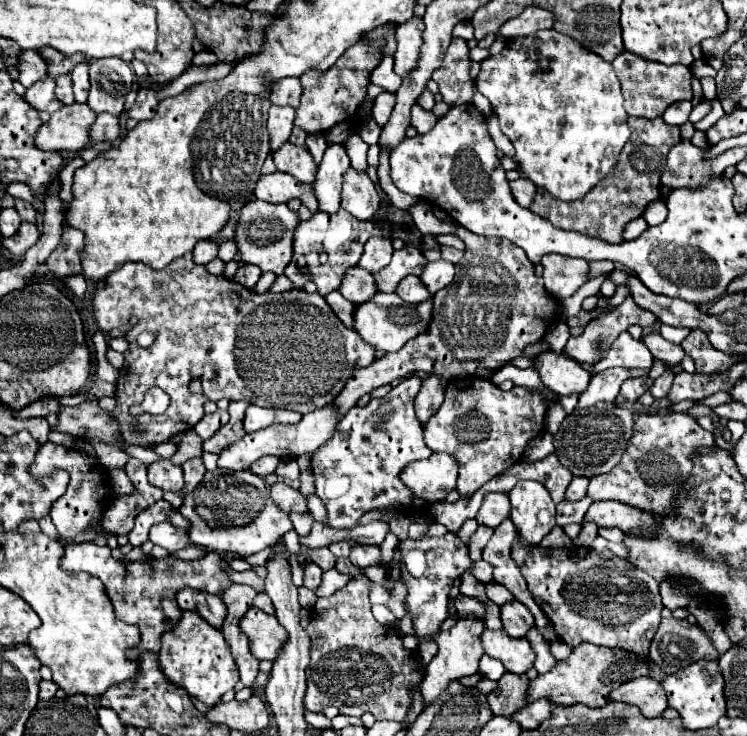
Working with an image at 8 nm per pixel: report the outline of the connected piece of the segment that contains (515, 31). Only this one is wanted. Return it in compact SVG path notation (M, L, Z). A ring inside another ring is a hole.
M529 7L519 17L509 19L499 31L499 35L505 41L511 41L515 37L527 37L539 29L551 29L553 25L553 13L541 9L541 7Z

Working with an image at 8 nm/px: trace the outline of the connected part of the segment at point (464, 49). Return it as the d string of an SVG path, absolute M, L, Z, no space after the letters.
M453 39L443 65L433 73L433 81L439 85L439 93L447 105L473 103L473 79L469 75L469 47L465 39Z

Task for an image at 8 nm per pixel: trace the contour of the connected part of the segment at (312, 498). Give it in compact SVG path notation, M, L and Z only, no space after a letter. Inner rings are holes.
M311 494L307 497L308 510L312 514L315 521L324 525L327 523L327 511L324 503L316 494Z

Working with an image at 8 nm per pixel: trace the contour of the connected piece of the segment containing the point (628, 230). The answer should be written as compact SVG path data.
M642 216L632 220L625 228L623 233L624 240L636 239L647 227L648 224Z

